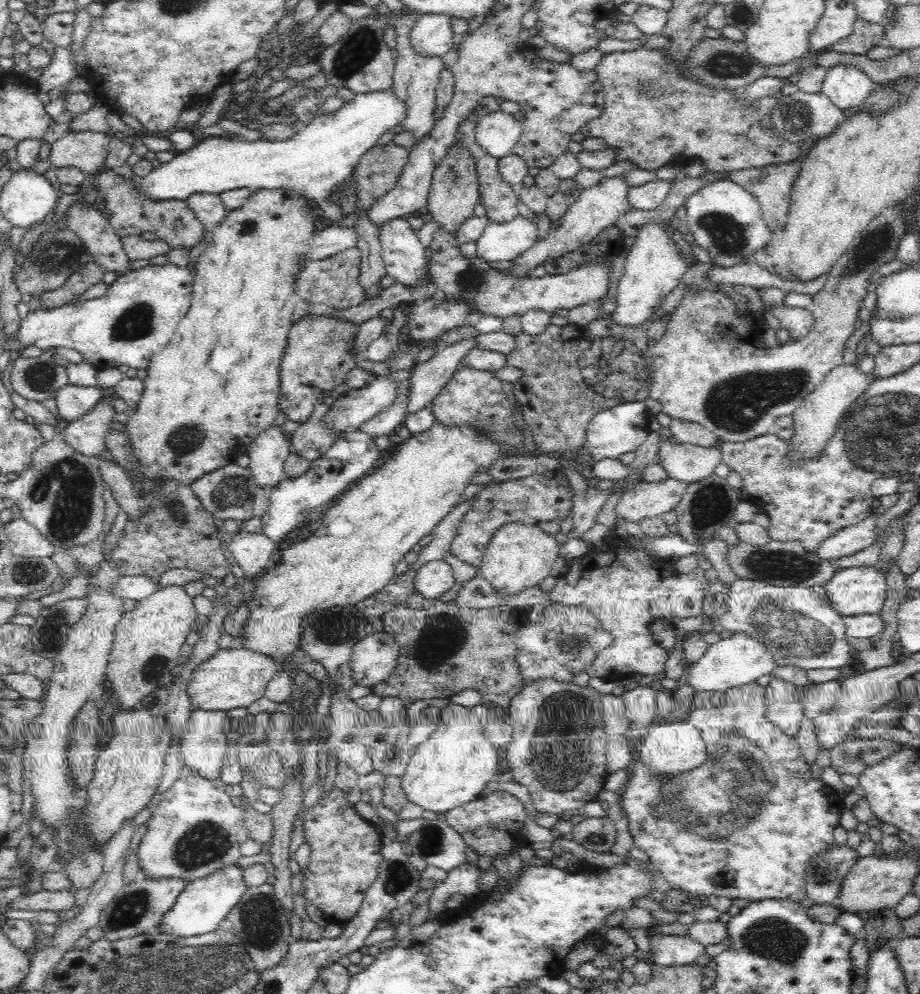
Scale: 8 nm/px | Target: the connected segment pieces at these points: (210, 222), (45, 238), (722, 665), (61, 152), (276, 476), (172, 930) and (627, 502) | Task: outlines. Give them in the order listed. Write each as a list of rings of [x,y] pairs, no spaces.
[[[196,193],[186,198],[187,206],[195,213],[207,234],[225,218],[226,209],[216,194]]]
[[[68,228],[41,232],[31,244],[31,250],[23,256],[23,265],[15,266],[12,270],[12,283],[18,289],[18,293],[24,296],[40,297],[44,293],[58,290],[72,274],[80,271],[84,264],[91,261],[91,255],[82,240]]]
[[[746,632],[732,633],[725,640],[710,645],[702,659],[686,669],[685,680],[696,689],[696,692],[724,692],[736,686],[744,686],[755,682],[761,676],[772,676],[779,663],[772,660],[772,651],[769,644],[766,647],[763,640],[753,638]]]
[[[111,131],[68,134],[51,145],[48,164],[51,169],[76,166],[87,176],[96,170],[100,174],[106,169],[104,162],[112,135]]]
[[[274,424],[261,432],[248,446],[249,469],[258,486],[273,488],[283,479],[285,460],[293,452],[288,437],[281,426]]]
[[[238,864],[226,865],[205,878],[194,879],[178,896],[177,902],[162,918],[160,930],[178,936],[194,936],[204,934],[220,927],[221,922],[234,906],[240,903],[241,897],[247,892],[242,876],[244,868]]]
[[[666,477],[658,482],[640,481],[620,498],[615,513],[639,522],[644,517],[659,516],[675,508],[687,483]]]

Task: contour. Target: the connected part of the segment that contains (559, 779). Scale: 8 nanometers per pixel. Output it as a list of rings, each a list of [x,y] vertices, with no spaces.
[[[538,678],[526,683],[509,703],[506,721],[512,730],[511,741],[503,755],[508,760],[512,781],[526,786],[536,810],[560,814],[564,810],[582,808],[594,800],[594,795],[606,780],[607,747],[600,696],[602,694],[590,687],[557,682],[554,678]]]

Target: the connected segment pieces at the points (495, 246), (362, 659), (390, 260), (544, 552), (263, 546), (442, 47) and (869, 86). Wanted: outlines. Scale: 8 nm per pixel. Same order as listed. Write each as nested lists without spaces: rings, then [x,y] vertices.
[[[519,215],[504,224],[490,222],[476,241],[477,254],[490,263],[514,261],[538,242],[538,221]]]
[[[375,632],[354,646],[349,660],[356,685],[372,688],[385,682],[401,656],[400,644],[386,632]]]
[[[409,218],[393,219],[379,226],[379,241],[386,274],[406,289],[422,289],[431,284],[429,259],[424,253],[425,247],[414,233]]]
[[[520,521],[505,522],[496,529],[487,544],[480,566],[480,576],[504,595],[514,594],[528,587],[538,585],[550,574],[558,556],[558,545],[554,535],[542,528]]]
[[[240,530],[232,534],[225,549],[232,552],[245,576],[254,577],[273,563],[276,546],[263,532],[248,533]]]
[[[421,14],[416,20],[410,41],[422,55],[440,55],[452,49],[452,18],[450,14]]]
[[[838,65],[827,69],[821,92],[844,112],[862,106],[875,87],[865,72]]]

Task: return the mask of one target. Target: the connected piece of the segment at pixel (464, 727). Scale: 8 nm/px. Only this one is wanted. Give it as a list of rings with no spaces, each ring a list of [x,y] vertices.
[[[449,703],[441,708],[436,730],[412,752],[407,772],[401,778],[408,801],[419,804],[424,810],[439,813],[480,798],[480,794],[488,786],[488,782],[497,778],[498,760],[502,756],[501,750],[485,734],[484,718],[488,714],[490,714],[490,710],[485,703],[474,707]]]

